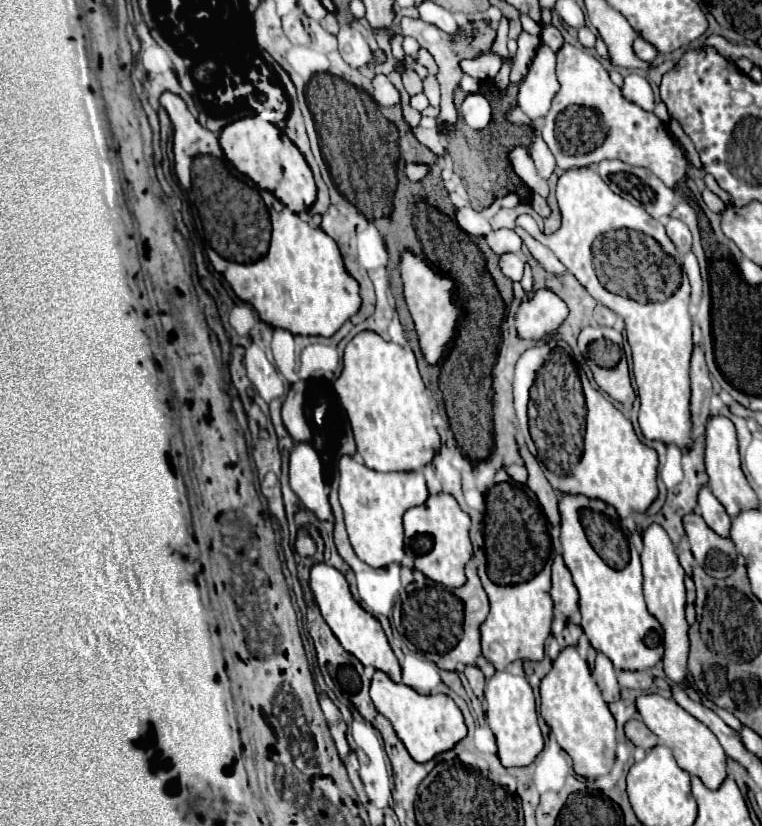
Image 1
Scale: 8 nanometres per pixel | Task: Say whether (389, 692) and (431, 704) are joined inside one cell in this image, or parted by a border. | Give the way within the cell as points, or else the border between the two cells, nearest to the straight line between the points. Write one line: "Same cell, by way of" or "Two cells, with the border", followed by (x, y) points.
Same cell, by way of (410, 703)

